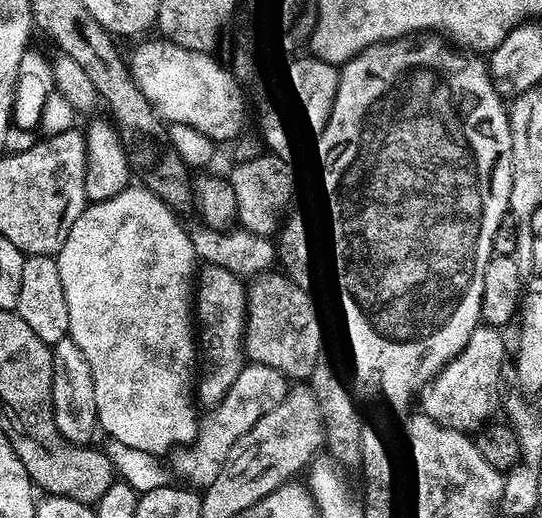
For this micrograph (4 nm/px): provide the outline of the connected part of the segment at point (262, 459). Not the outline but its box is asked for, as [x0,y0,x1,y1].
[228,385,324,479]

